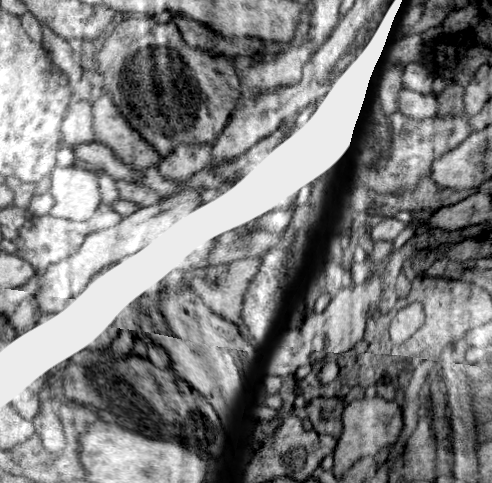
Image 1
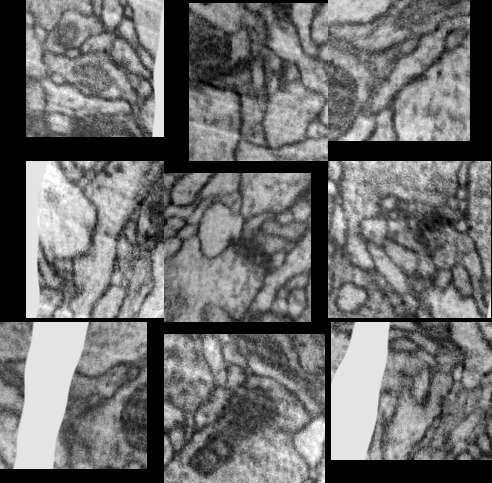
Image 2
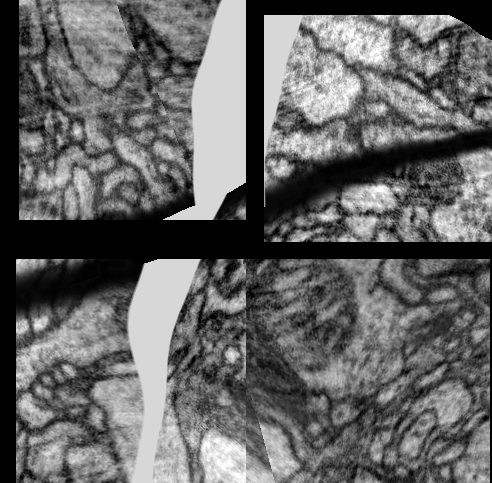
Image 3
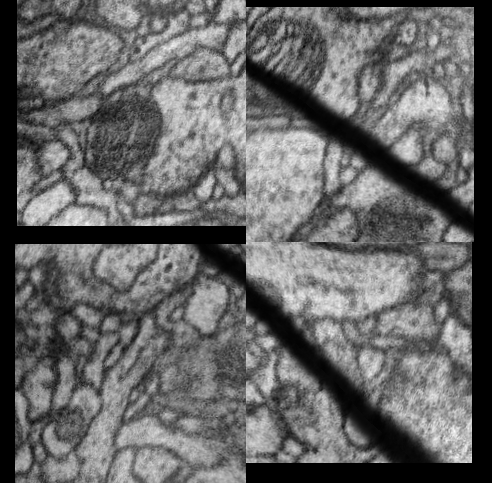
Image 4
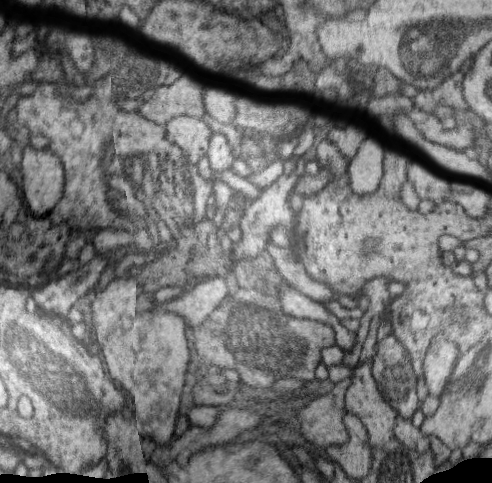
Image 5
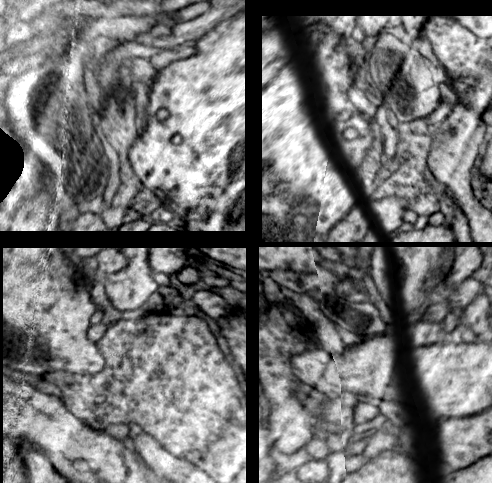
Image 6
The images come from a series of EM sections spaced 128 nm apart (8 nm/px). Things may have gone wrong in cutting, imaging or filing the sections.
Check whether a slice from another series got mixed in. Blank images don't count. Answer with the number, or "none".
6

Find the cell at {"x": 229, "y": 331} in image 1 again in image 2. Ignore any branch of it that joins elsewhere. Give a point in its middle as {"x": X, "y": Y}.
{"x": 117, "y": 192}

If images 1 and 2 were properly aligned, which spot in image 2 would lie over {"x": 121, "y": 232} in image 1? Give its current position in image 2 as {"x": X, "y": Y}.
{"x": 176, "y": 262}

